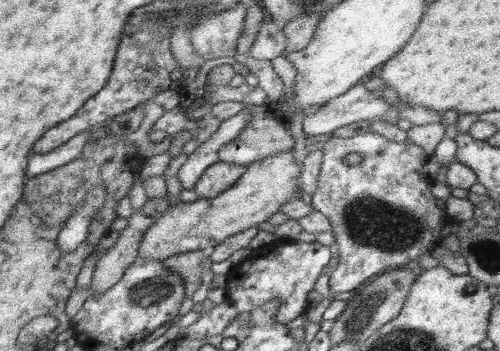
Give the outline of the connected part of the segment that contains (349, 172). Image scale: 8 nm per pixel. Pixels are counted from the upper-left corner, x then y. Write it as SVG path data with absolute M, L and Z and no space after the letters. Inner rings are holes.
M363 133L354 137L330 137L323 148L317 189L310 195L311 205L329 221L334 240L338 245L338 262L331 272L328 285L334 294L353 292L367 278L405 266L419 255L427 253L431 243L441 242L441 229L451 220L442 205L429 192L431 179L423 173L428 156L421 147L410 142L393 143L377 135ZM357 153L361 159L357 165L347 163L347 156Z

